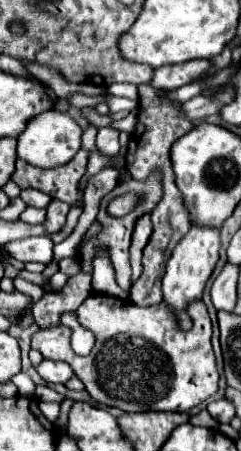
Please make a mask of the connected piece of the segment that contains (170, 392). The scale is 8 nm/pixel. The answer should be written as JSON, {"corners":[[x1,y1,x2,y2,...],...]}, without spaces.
{"corners":[[92,294,81,305,84,306,79,307,79,323,96,338,88,356,78,356,72,350,72,330,62,324,38,328,32,334,32,348,48,360,68,362,96,402,116,406,124,412,188,412,216,394,218,372,210,344,212,326,204,302,192,302,188,306,188,314,194,322,188,332,178,330,164,302,140,308,130,300]]}

